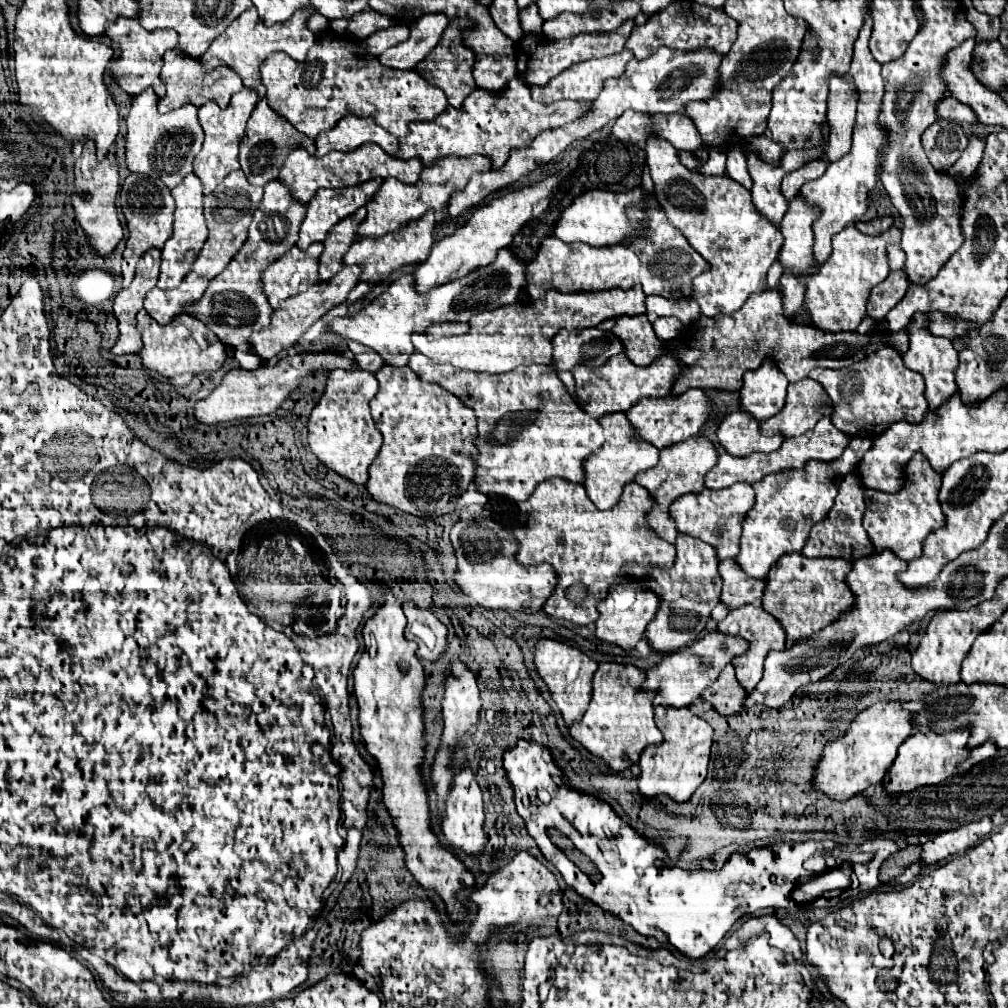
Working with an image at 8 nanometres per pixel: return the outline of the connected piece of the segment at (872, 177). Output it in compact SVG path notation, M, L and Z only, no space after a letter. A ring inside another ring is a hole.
M866 17L866 23L854 43L854 59L852 59L852 67L848 71L854 79L858 93L860 93L858 113L856 113L856 123L854 123L854 133L852 133L852 149L842 159L828 163L828 169L822 177L818 177L814 181L806 181L800 189L800 195L804 195L808 203L818 205L822 209L822 215L818 221L814 221L814 259L816 259L814 267L808 273L804 273L800 279L796 279L790 273L784 273L780 279L780 289L786 295L786 299L784 299L784 315L786 317L794 315L800 309L800 305L804 303L806 277L810 273L814 273L818 269L818 265L824 263L826 257L830 255L832 235L842 231L848 223L856 221L860 215L866 213L870 191L878 183L878 155L882 155L882 147L886 147L886 129L878 123L878 115L882 111L884 83L880 77L880 63L870 55L870 49L868 49L870 31L872 31L872 19Z

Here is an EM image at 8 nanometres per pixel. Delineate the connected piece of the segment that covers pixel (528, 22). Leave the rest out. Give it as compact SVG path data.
M532 3L520 11L520 25L522 25L524 35L542 35L542 23L544 23L544 19L538 15L536 3Z

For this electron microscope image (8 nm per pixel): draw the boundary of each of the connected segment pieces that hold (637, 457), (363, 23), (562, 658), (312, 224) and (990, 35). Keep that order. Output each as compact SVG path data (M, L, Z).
M622 411L614 415L604 415L598 421L606 429L606 441L598 453L586 459L586 491L588 491L588 497L594 499L596 507L610 509L614 507L614 503L618 503L622 495L622 487L634 481L636 473L646 471L658 463L660 451L652 443L646 443L644 439L636 437L636 433L630 427L630 421L626 419L626 413Z
M378 11L358 13L348 23L348 31L354 33L358 39L366 39L372 33L376 33L380 29L388 29L388 27L392 27L392 19L388 15L378 13Z
M540 639L536 643L534 663L536 663L536 669L538 669L540 677L544 679L544 683L552 691L552 697L558 703L558 709L562 711L562 717L564 717L566 725L572 725L574 721L578 721L584 715L584 711L590 703L592 677L594 677L594 671L598 667L598 661L592 659L590 655L582 653L580 649L564 643L564 641Z
M370 179L358 187L322 189L308 203L306 219L300 227L298 249L306 249L316 241L324 241L326 233L344 217L350 217L358 207L366 205L382 187L384 179Z
M966 7L966 19L976 27L976 43L986 43L986 41L996 41L1000 33L1000 19L992 15L978 13L974 7Z

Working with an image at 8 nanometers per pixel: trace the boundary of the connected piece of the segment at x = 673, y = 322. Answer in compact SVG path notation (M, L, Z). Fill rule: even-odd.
M658 317L658 321L653 323L653 329L658 335L658 339L668 341L668 339L678 337L678 333L682 329L682 323L676 317Z

